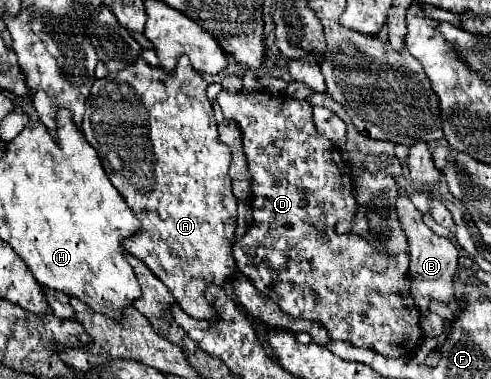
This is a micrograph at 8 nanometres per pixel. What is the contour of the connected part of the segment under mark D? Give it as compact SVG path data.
M221 91L217 95L217 103L221 105L223 109L223 115L225 119L233 121L241 133L243 133L243 147L245 147L245 157L247 157L247 165L249 165L249 171L251 171L251 209L253 209L253 223L249 227L249 231L233 245L233 257L235 257L235 263L239 267L239 271L263 293L267 295L269 299L273 299L287 315L291 317L301 317L301 319L311 319L311 321L317 321L321 323L331 339L343 339L343 341L351 341L353 345L357 347L367 347L367 349L373 349L385 357L411 357L419 339L423 337L421 333L421 327L419 327L419 311L415 307L413 297L411 297L411 280L407 271L409 271L409 253L401 253L397 257L387 257L379 251L375 251L371 245L367 247L367 241L365 239L359 239L357 235L353 235L351 231L347 233L341 233L337 229L337 223L351 223L353 221L353 215L357 211L357 203L355 203L355 197L351 193L351 171L349 167L343 163L341 159L341 153L339 149L329 141L325 139L323 135L319 135L315 131L315 125L313 125L313 105L309 101L297 101L297 99L291 99L287 95L273 95L269 91L253 91L253 93L231 93L231 91Z

